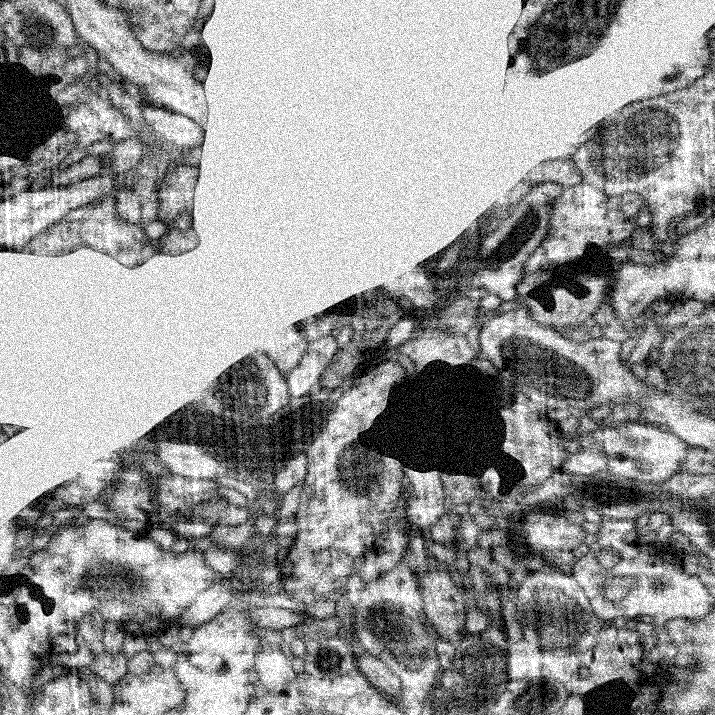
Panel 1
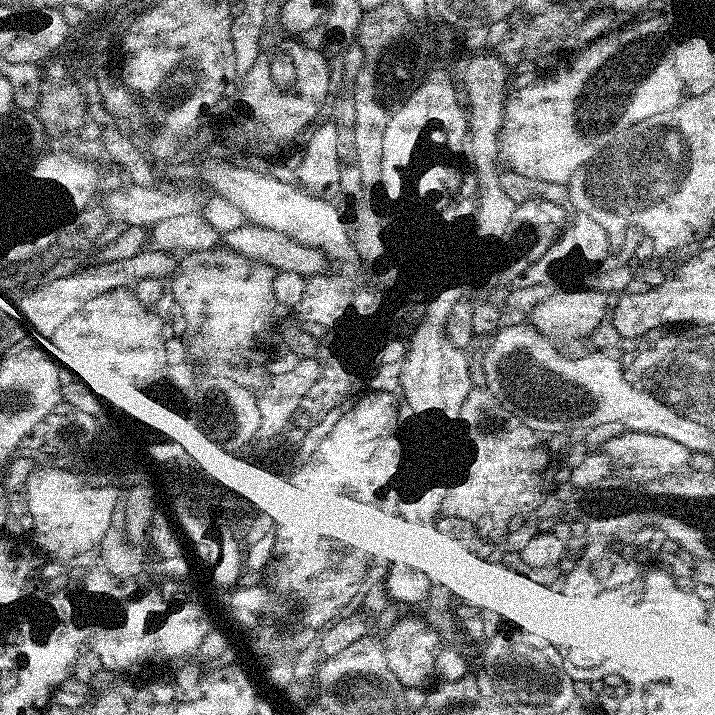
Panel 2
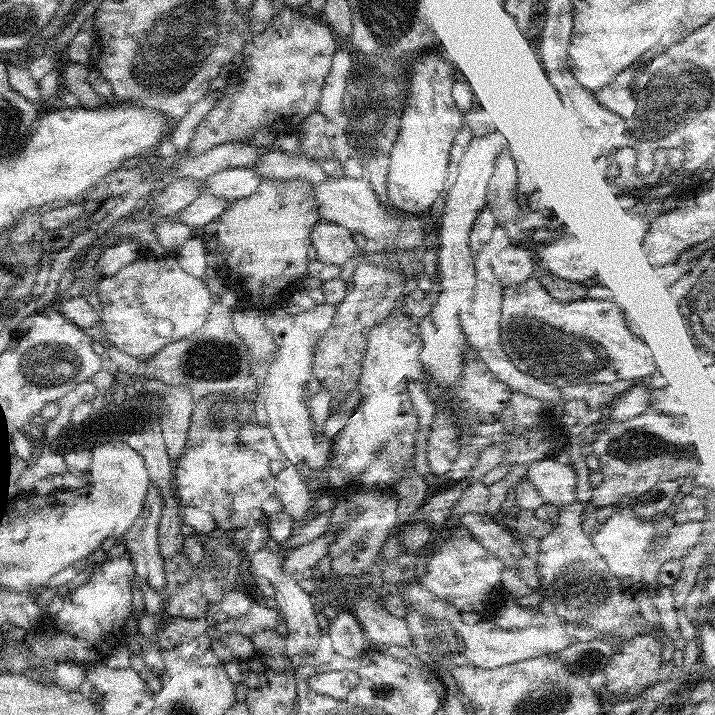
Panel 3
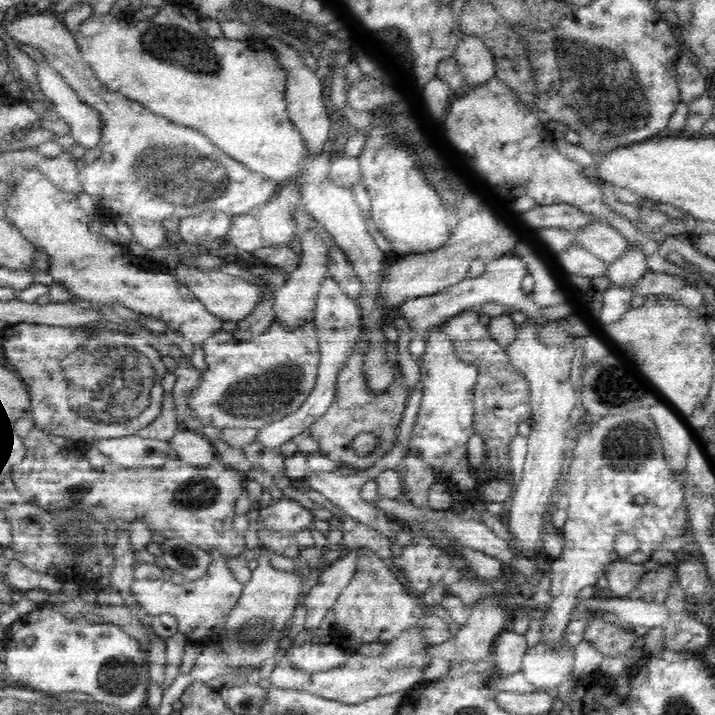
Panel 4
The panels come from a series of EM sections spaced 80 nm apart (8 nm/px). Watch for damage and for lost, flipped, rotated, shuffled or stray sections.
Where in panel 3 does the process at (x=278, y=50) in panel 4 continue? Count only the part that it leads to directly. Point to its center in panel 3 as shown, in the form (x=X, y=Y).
(x=591, y=133)

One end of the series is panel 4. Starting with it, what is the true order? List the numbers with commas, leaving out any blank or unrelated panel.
4, 3, 2, 1

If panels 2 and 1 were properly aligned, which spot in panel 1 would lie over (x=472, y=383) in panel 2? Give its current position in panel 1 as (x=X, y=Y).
(x=474, y=357)

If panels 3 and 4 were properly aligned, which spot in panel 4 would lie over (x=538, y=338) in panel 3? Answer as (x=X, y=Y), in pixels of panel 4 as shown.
(x=282, y=376)

